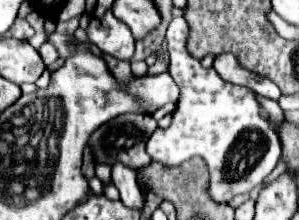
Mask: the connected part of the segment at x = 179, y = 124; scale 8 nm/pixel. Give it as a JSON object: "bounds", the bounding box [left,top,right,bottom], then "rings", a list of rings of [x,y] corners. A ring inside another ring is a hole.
{"bounds":[147,18,281,204],"rings":[[[173,18],[167,28],[167,48],[171,56],[169,74],[179,86],[181,96],[171,126],[165,130],[159,128],[151,134],[147,154],[153,162],[159,162],[165,168],[201,156],[209,166],[209,198],[217,204],[227,204],[233,196],[247,194],[261,186],[277,166],[281,158],[279,136],[261,118],[253,90],[221,80],[213,68],[203,68],[199,60],[193,60],[193,56],[185,52],[187,34],[189,26],[185,24],[185,18]]]}

